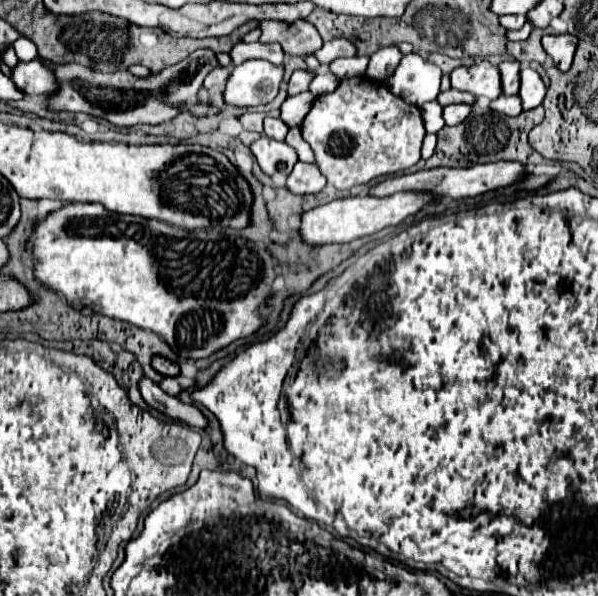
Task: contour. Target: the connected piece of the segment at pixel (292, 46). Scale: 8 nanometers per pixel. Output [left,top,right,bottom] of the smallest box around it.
[241,19,323,57]

